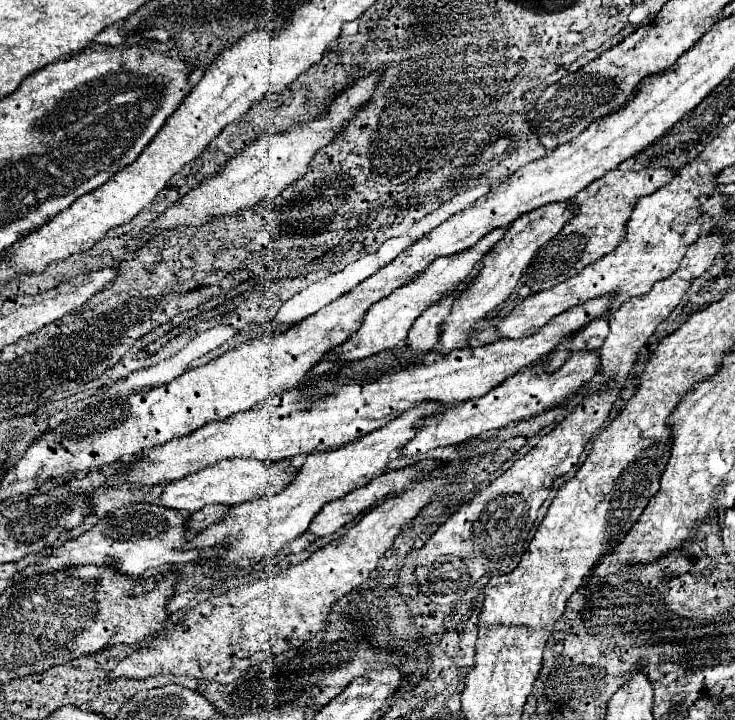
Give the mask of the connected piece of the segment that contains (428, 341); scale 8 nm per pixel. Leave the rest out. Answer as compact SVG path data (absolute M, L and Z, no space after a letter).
M456 291L452 295L444 295L436 305L428 307L420 315L420 319L416 319L416 323L408 331L408 347L412 351L422 353L422 351L434 349L434 345L438 343L440 325L448 317L448 311L450 311L454 299L456 299Z

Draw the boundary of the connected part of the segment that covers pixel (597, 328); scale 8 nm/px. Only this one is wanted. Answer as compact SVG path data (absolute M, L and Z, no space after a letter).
M594 319L590 325L582 327L572 339L572 351L590 351L600 349L608 335L608 319Z

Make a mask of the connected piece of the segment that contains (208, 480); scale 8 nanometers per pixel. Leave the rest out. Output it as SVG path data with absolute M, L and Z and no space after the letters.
M224 459L216 465L210 465L202 471L196 471L180 481L172 481L164 487L164 493L160 497L164 507L188 511L194 513L210 503L226 503L226 505L240 505L244 501L258 499L262 495L274 495L280 493L292 479L296 477L298 469L288 463L274 463L272 467L268 463L256 461L256 459Z

